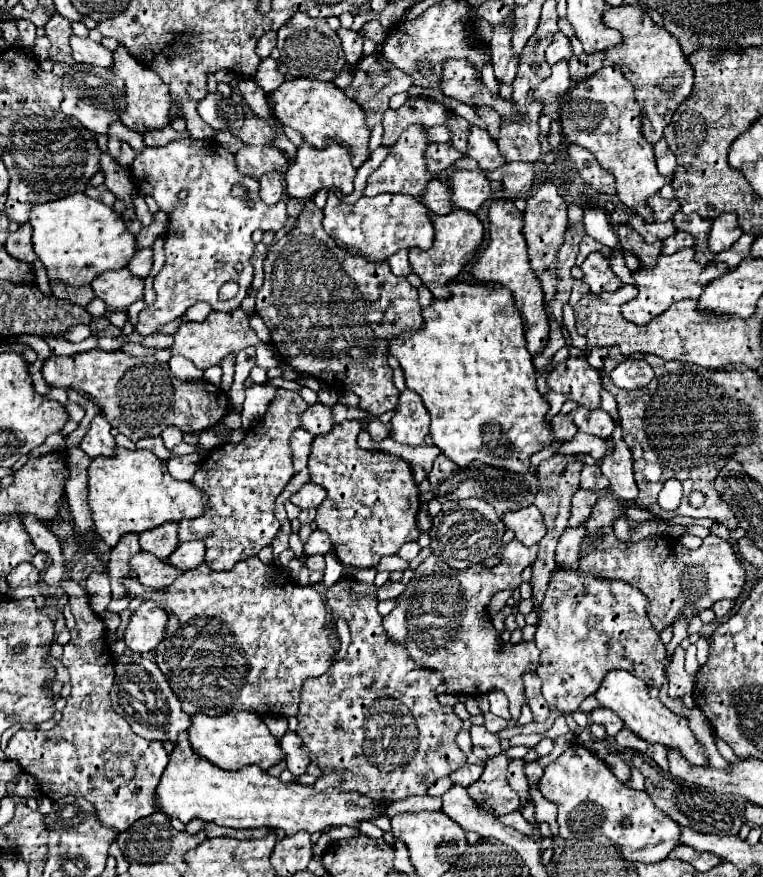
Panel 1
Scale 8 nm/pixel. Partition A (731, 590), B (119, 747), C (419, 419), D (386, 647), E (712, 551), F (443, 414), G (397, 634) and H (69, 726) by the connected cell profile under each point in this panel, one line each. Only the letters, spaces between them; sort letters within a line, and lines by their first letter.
A E
B H
C
D
F
G

